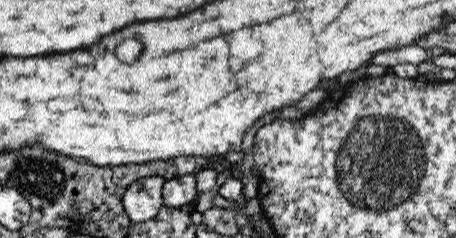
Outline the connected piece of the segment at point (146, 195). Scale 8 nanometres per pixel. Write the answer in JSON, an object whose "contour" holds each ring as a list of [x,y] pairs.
{"contour":[[[147,176],[128,187],[123,194],[122,203],[131,222],[147,222],[160,212],[164,206],[164,182],[157,176]]]}

